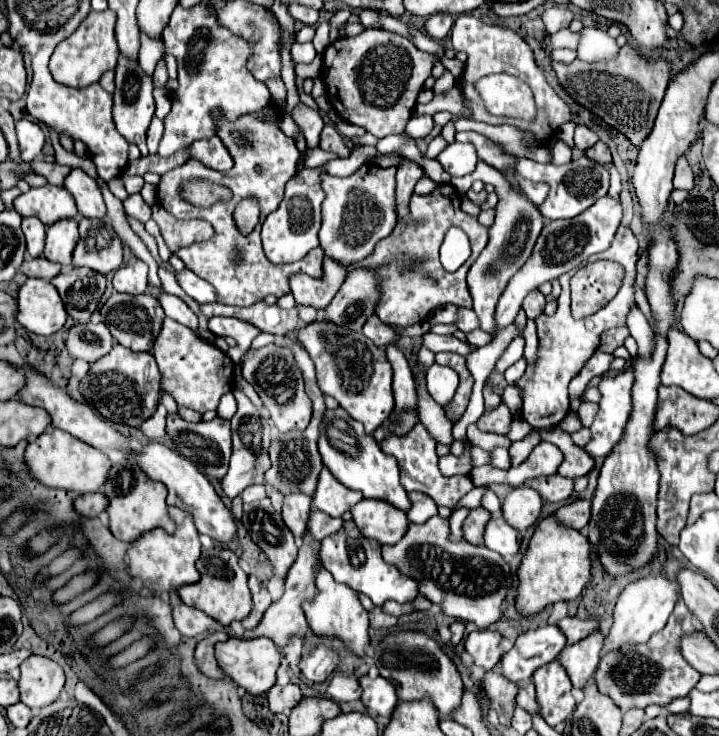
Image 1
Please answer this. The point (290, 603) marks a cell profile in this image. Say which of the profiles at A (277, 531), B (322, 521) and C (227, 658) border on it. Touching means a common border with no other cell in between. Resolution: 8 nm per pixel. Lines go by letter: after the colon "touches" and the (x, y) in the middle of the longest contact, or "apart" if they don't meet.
A: touches (293, 561)
B: touches (313, 536)
C: touches (269, 638)

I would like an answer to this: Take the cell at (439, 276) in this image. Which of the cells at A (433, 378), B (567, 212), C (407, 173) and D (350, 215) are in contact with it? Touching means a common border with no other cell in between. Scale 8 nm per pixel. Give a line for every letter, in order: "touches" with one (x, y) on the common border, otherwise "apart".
A: apart
B: apart
C: touches (407, 208)
D: touches (375, 245)

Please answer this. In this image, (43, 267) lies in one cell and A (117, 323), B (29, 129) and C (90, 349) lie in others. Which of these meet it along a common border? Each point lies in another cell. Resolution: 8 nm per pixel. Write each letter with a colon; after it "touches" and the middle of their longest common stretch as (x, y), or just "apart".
A: apart
B: apart
C: apart

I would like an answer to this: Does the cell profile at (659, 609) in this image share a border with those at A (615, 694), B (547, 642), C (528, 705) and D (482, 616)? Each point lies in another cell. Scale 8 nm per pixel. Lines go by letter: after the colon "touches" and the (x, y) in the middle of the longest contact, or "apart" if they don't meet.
A: touches (649, 637)
B: apart
C: apart
D: apart

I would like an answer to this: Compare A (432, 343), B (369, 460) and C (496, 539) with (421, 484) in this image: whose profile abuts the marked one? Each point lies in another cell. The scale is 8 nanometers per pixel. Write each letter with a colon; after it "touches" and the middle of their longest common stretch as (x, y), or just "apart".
A: apart
B: touches (398, 467)
C: apart

